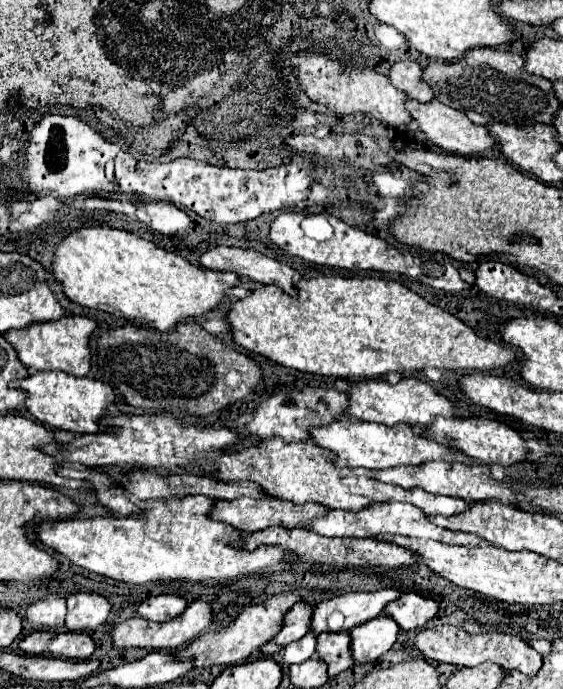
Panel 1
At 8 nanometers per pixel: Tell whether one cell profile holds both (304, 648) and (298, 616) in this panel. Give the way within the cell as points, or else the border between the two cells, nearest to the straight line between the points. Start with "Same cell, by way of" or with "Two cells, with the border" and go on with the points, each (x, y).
Two cells, with the border (282, 651), (285, 647), (287, 647), (287, 645), (290, 645), (291, 643), (294, 643), (295, 641), (302, 639), (307, 633), (311, 633)

